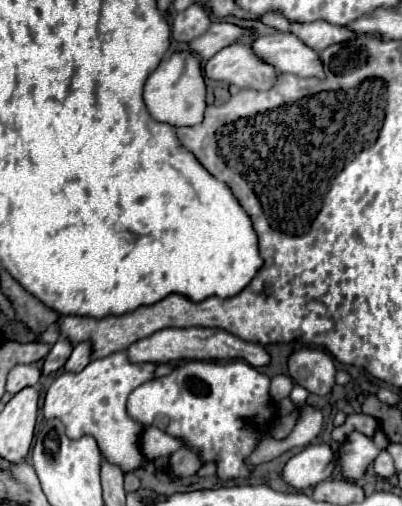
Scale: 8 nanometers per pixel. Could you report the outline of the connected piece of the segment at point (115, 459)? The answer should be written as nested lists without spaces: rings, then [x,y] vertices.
[[[123,351],[95,359],[81,373],[61,373],[51,383],[47,389],[47,405],[43,403],[43,415],[47,419],[61,419],[69,439],[79,439],[83,435],[95,437],[103,457],[123,473],[137,471],[147,465],[145,455],[141,453],[141,433],[145,427],[127,415],[125,403],[133,389],[153,379],[153,373],[153,363],[131,363]]]

